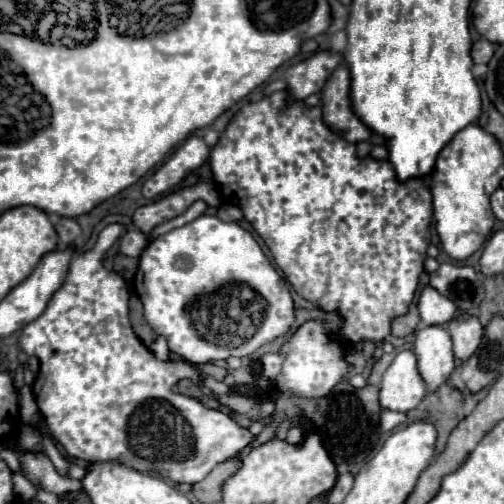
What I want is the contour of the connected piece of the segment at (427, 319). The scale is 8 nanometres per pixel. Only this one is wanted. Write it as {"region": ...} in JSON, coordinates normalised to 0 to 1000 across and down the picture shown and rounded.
{"region":[[[847,567],[835,579],[831,623],[835,623],[835,639],[843,647],[851,647],[851,643],[887,643],[891,635],[899,635],[903,619],[907,619],[907,607],[895,595],[883,595],[883,587],[875,587],[863,571]]]}

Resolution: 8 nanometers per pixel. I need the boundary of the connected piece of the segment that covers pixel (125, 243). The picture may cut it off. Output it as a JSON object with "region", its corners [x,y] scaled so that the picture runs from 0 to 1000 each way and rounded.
{"region":[[[268,452],[252,456],[252,460],[236,472],[236,500],[248,504],[248,508],[272,512],[272,508],[284,500],[288,488],[292,488],[292,472],[288,472],[276,456],[268,456]]]}

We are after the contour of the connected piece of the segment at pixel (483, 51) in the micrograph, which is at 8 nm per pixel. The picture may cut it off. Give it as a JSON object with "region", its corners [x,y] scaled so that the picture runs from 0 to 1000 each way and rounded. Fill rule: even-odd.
{"region":[[[954,75],[950,83],[942,83],[938,95],[935,95],[935,111],[938,111],[942,127],[966,127],[974,119],[978,103],[982,103],[978,87],[970,79],[962,79],[962,75]]]}

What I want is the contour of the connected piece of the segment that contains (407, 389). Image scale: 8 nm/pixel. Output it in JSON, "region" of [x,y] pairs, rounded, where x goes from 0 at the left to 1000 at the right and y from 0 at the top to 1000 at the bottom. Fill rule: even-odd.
{"region":[[[815,694],[792,698],[780,722],[760,742],[752,802],[756,810],[808,817],[827,810],[831,798],[847,786],[847,762],[827,738],[827,706]]]}

